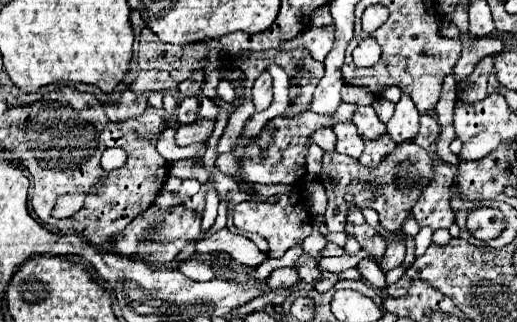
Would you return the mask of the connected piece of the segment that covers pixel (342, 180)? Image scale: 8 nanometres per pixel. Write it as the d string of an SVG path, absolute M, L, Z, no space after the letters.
M400 143L396 149L380 163L380 167L370 169L362 167L356 159L348 155L330 151L324 153L322 175L320 181L326 187L328 195L328 209L326 209L326 225L330 231L344 231L344 219L348 211L348 203L344 201L346 193L352 193L358 207L374 209L380 217L380 225L386 231L400 231L406 219L412 213L412 207L422 195L422 189L434 179L434 159L426 153L426 149L418 147L416 143Z

